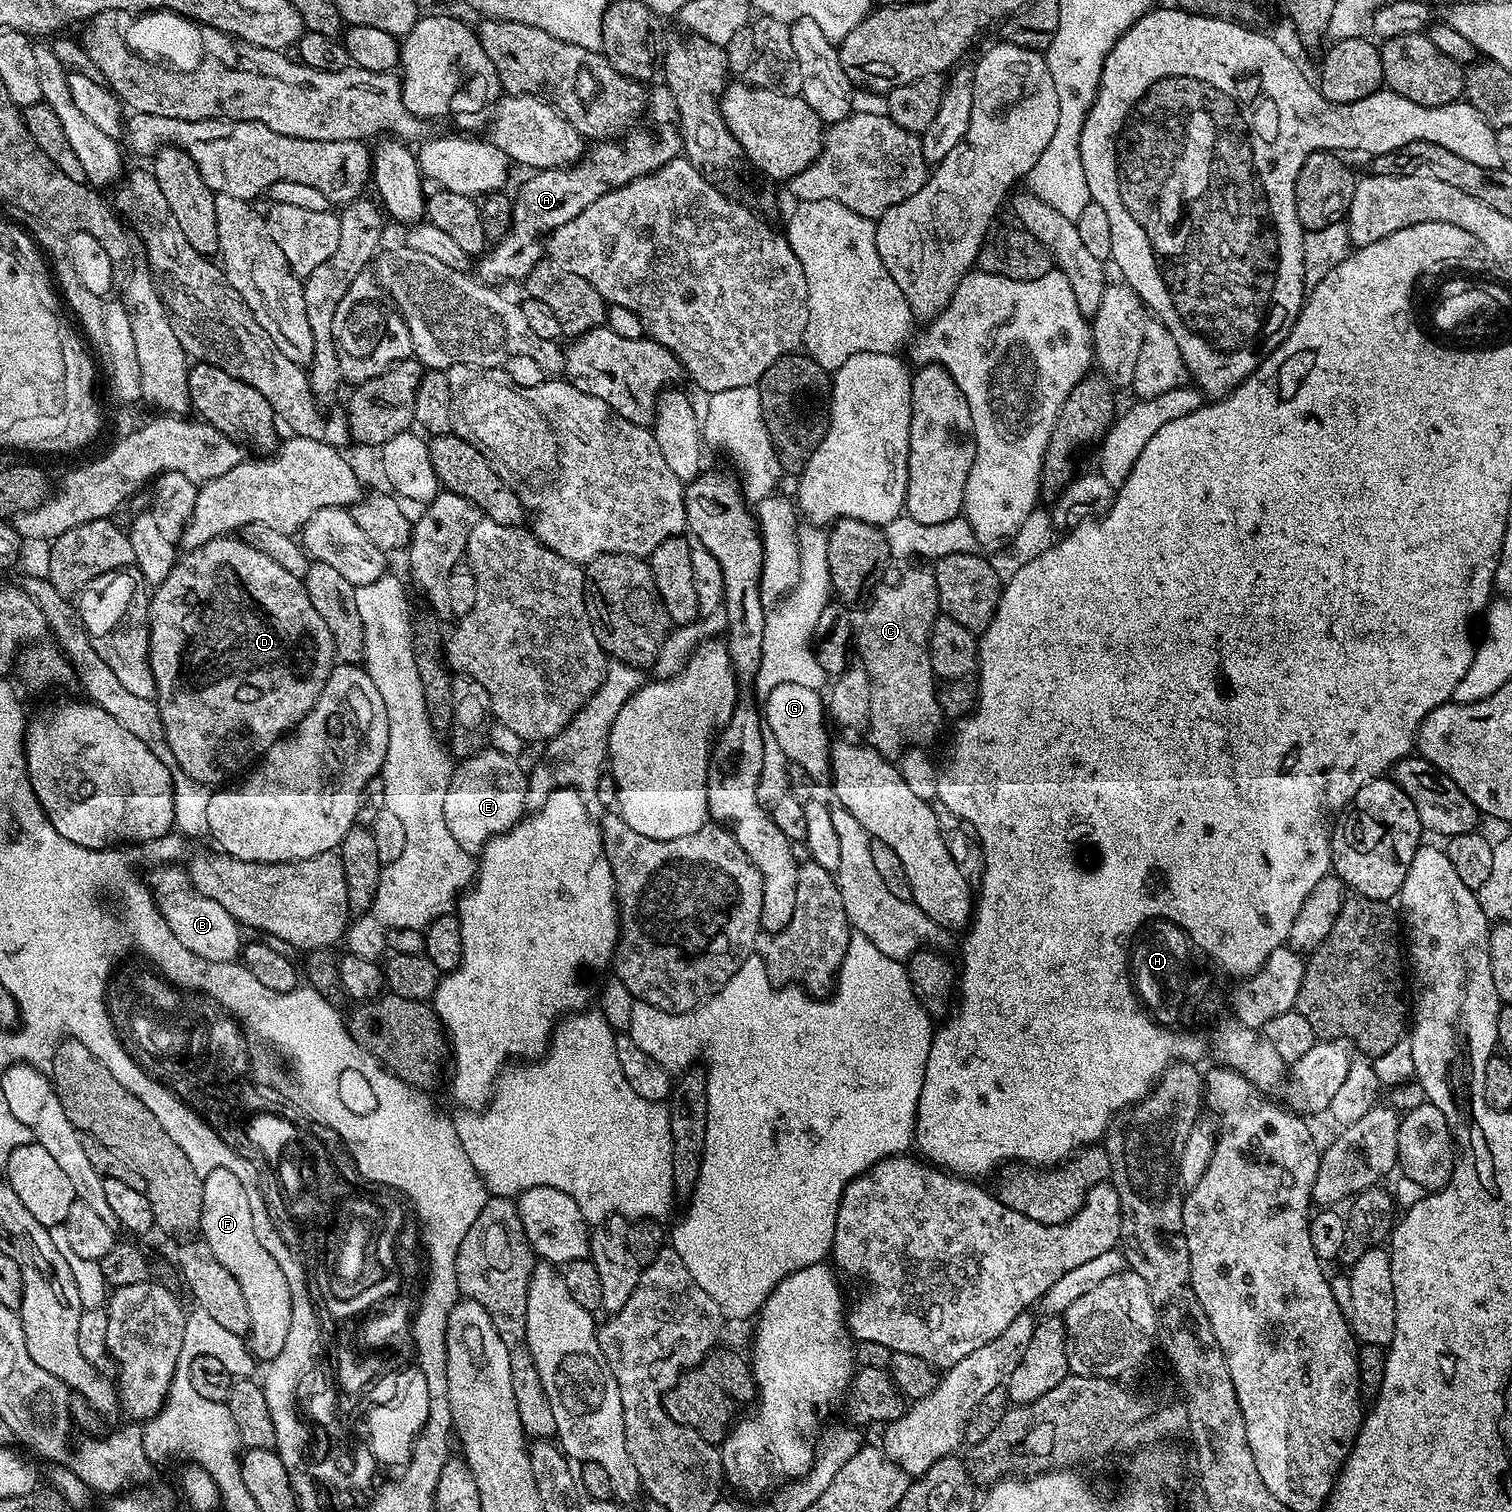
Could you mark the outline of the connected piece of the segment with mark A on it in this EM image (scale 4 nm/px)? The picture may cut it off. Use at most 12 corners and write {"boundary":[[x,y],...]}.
{"boundary":[[647,93],[648,128],[533,171],[479,279],[523,281],[542,241],[602,194],[682,152],[677,103]]}

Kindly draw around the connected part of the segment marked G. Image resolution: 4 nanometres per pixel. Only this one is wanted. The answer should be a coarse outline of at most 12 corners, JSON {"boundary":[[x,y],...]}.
{"boundary":[[786,682],[767,691],[766,728],[789,764],[827,781],[825,697]]}

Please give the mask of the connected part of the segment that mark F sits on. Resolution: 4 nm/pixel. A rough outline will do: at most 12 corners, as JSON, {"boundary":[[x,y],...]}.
{"boundary":[[203,1178],[199,1233],[250,1311],[267,1362],[290,1330],[290,1286],[254,1231],[245,1181]]}

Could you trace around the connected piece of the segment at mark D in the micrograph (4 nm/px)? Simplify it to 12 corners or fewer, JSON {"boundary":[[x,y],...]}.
{"boundary":[[239,535],[148,601],[199,784],[310,714],[337,663],[304,581]]}

